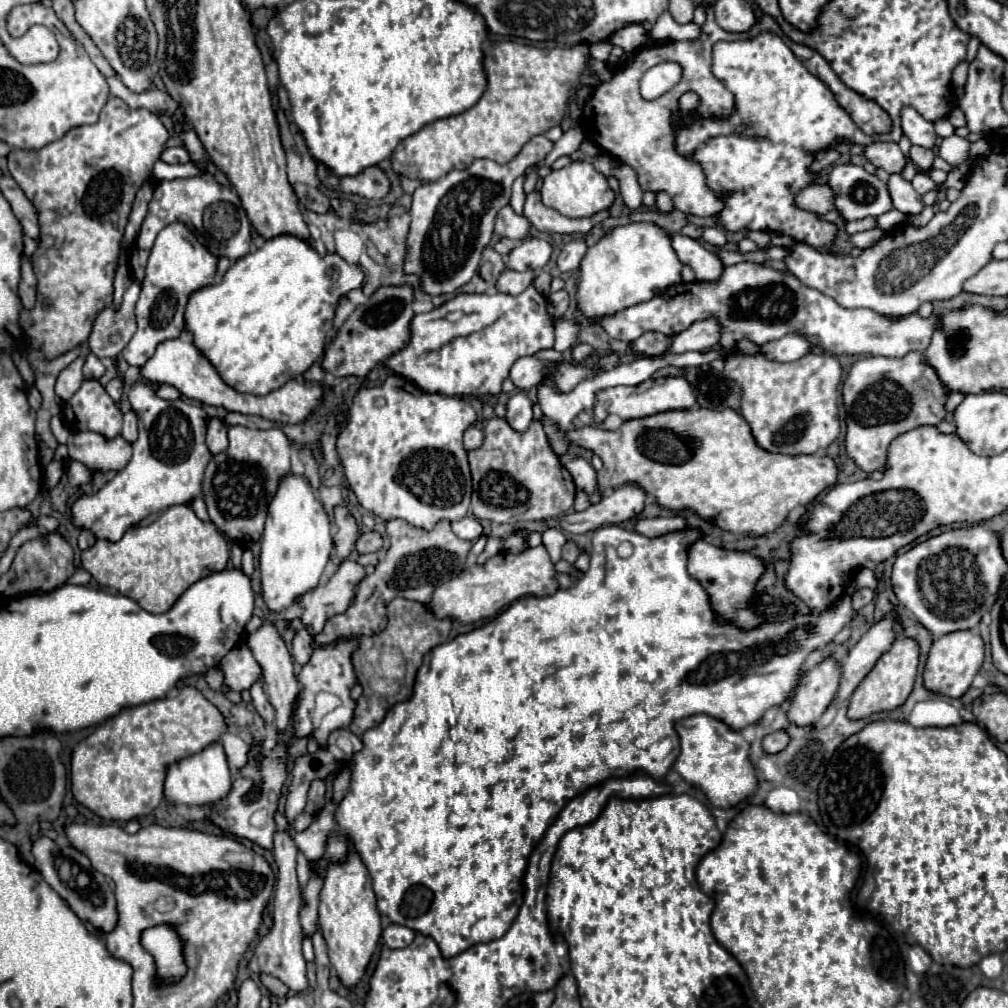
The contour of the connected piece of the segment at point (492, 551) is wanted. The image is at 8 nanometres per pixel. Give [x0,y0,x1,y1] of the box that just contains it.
[476,537,504,565]

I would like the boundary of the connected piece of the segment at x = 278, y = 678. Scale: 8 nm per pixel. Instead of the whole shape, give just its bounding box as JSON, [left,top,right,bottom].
[246,621,298,737]

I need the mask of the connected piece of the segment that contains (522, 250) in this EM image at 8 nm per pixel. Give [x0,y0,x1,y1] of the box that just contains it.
[506,237,552,271]

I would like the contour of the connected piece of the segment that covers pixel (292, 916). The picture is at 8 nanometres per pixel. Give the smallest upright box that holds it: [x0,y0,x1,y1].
[248,833,312,995]

